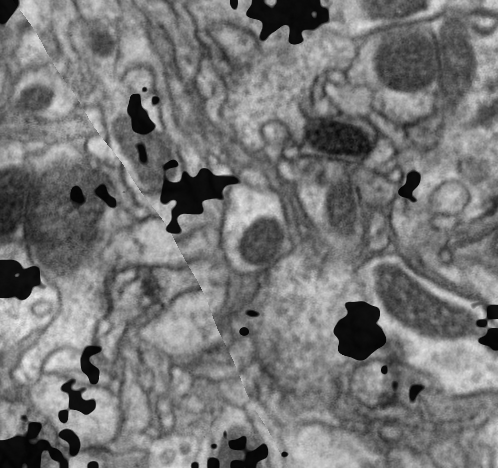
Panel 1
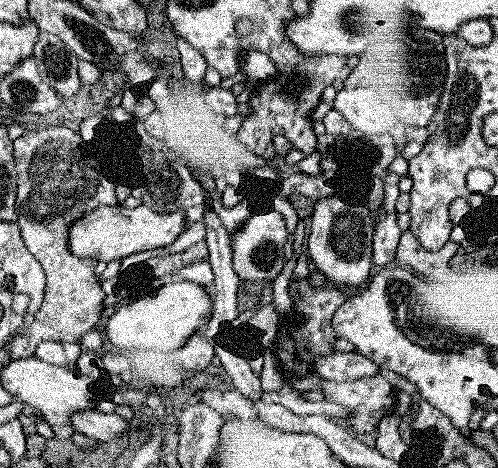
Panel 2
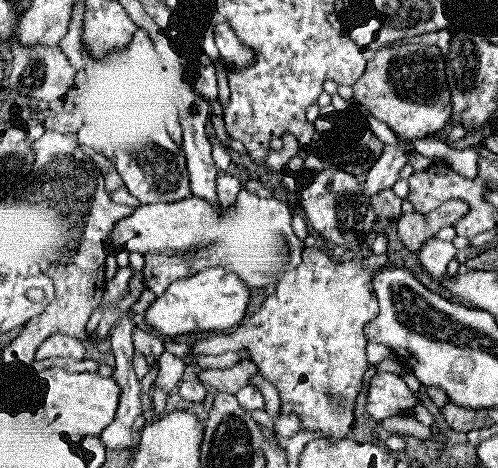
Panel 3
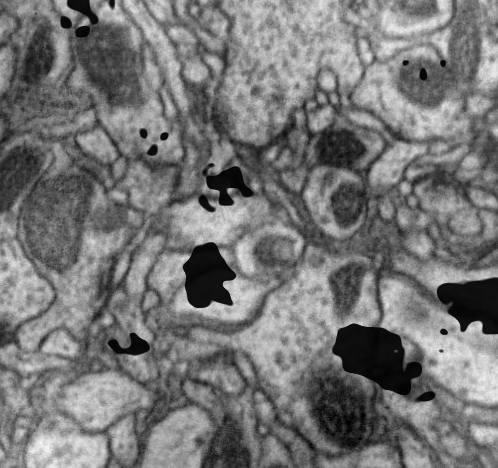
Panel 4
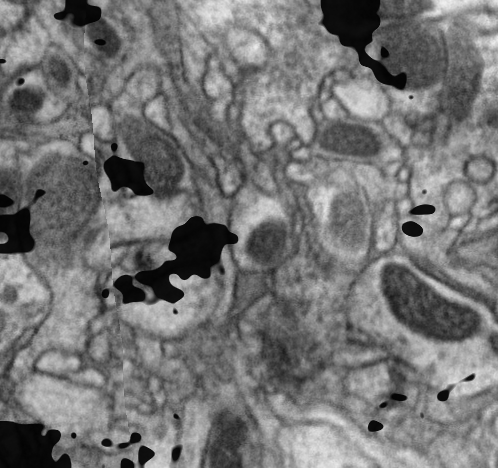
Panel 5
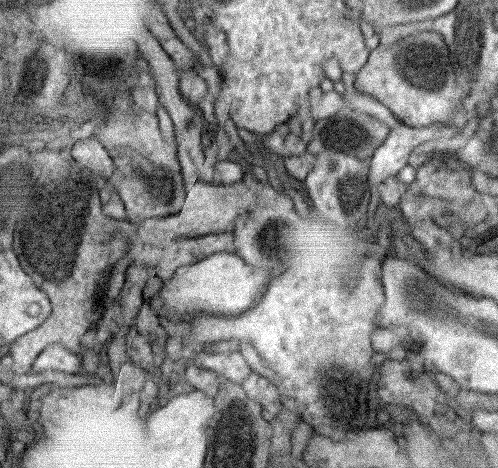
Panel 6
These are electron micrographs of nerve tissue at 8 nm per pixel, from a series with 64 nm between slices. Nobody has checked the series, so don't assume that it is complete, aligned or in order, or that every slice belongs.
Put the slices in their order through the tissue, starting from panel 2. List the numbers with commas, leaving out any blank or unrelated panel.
2, 5, 1, 3, 6, 4

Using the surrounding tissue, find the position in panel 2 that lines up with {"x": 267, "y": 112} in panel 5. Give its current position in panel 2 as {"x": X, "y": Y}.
{"x": 268, "y": 124}

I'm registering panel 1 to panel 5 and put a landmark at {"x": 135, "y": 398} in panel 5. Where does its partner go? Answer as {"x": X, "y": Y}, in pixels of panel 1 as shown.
{"x": 144, "y": 423}

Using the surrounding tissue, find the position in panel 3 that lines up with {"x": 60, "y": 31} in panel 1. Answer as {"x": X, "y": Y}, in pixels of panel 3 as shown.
{"x": 68, "y": 44}

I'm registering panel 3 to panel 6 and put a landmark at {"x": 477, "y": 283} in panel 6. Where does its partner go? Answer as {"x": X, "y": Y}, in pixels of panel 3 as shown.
{"x": 473, "y": 297}

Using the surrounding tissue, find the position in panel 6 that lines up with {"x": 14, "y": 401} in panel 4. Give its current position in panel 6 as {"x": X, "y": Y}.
{"x": 10, "y": 415}

